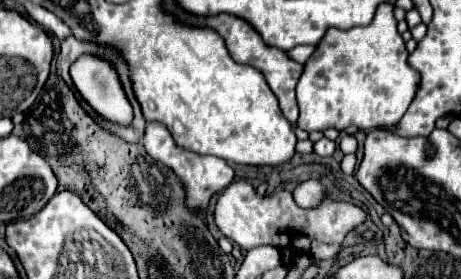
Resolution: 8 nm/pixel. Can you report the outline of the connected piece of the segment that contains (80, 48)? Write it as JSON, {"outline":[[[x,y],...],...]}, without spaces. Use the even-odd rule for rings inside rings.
{"outline":[[[73,35],[69,39],[61,41],[61,53],[59,53],[59,69],[61,69],[61,77],[63,81],[73,87],[71,77],[69,77],[69,65],[81,55],[81,53],[93,53],[97,47],[93,47],[93,43],[89,41],[79,41]]]}

